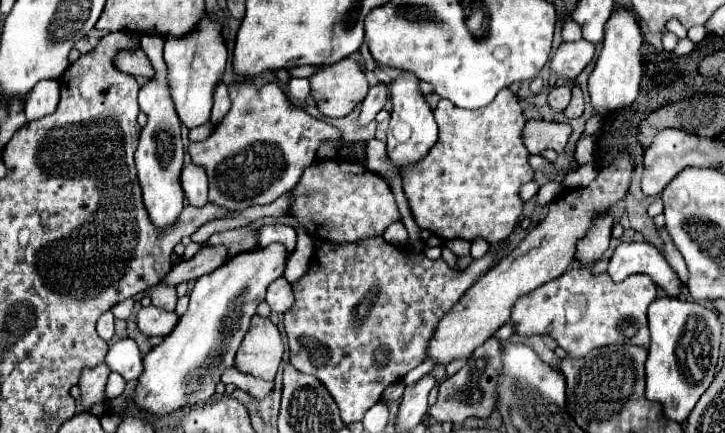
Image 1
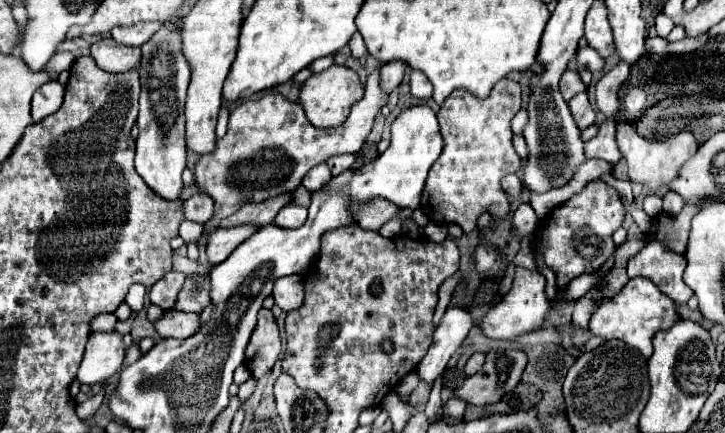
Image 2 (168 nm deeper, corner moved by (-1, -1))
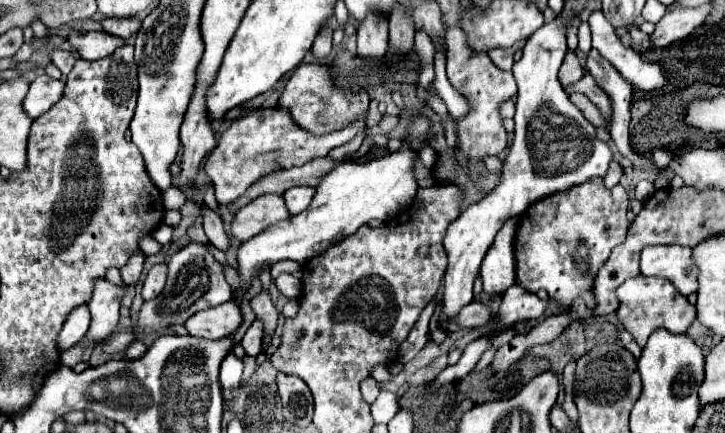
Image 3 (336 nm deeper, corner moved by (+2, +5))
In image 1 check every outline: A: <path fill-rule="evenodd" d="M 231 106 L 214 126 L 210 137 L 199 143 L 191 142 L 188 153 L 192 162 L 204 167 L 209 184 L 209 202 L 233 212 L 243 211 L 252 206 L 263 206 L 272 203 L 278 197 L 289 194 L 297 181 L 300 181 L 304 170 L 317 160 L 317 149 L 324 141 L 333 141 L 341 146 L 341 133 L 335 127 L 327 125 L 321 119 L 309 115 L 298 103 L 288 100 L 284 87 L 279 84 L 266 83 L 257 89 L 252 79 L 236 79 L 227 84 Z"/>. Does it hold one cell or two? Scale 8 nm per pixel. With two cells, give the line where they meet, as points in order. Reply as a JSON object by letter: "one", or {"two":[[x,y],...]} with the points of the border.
{"A":"one"}

